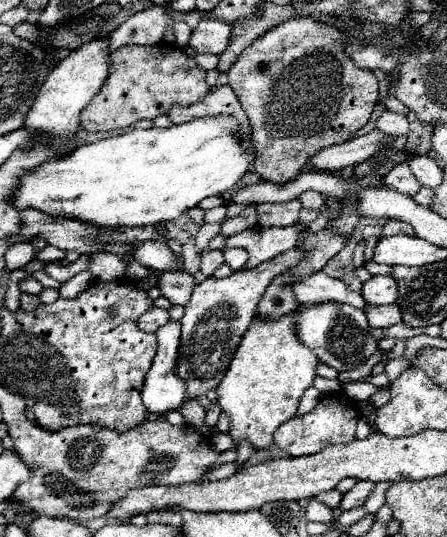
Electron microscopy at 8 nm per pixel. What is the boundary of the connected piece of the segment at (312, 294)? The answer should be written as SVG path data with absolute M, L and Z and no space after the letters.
M317 272L293 284L293 292L301 306L325 304L325 302L341 302L355 308L365 308L367 302L361 294L353 292L345 282L327 276L325 272Z

